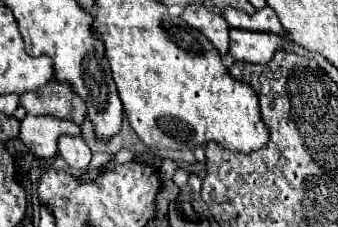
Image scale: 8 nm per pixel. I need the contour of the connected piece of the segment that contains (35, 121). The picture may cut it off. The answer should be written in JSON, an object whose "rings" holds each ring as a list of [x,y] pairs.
{"rings":[[[30,116],[20,122],[18,140],[26,146],[26,150],[38,158],[54,158],[56,156],[56,140],[62,134],[80,134],[80,128],[74,122],[66,122],[54,116]]]}

